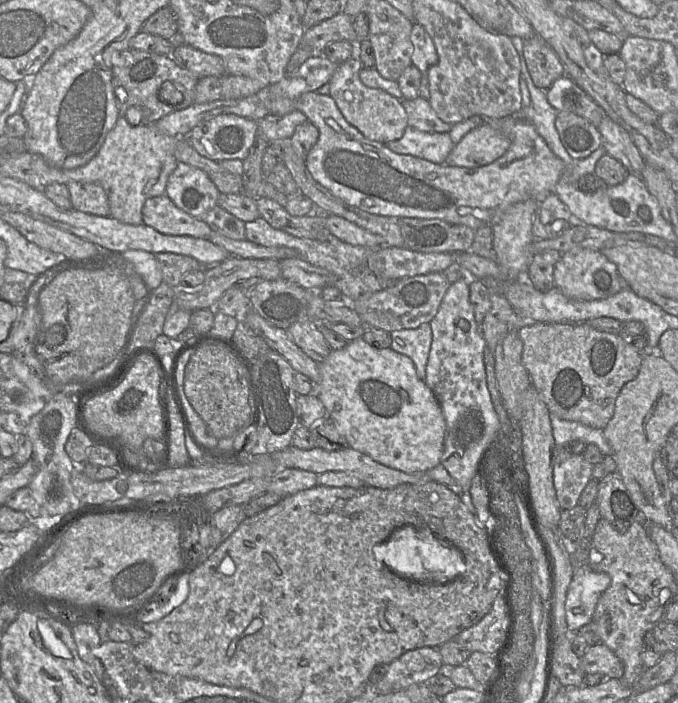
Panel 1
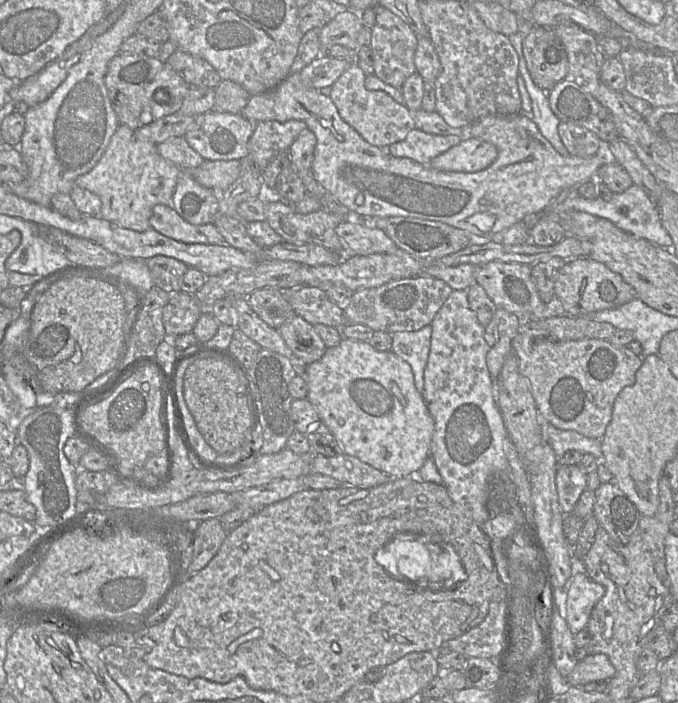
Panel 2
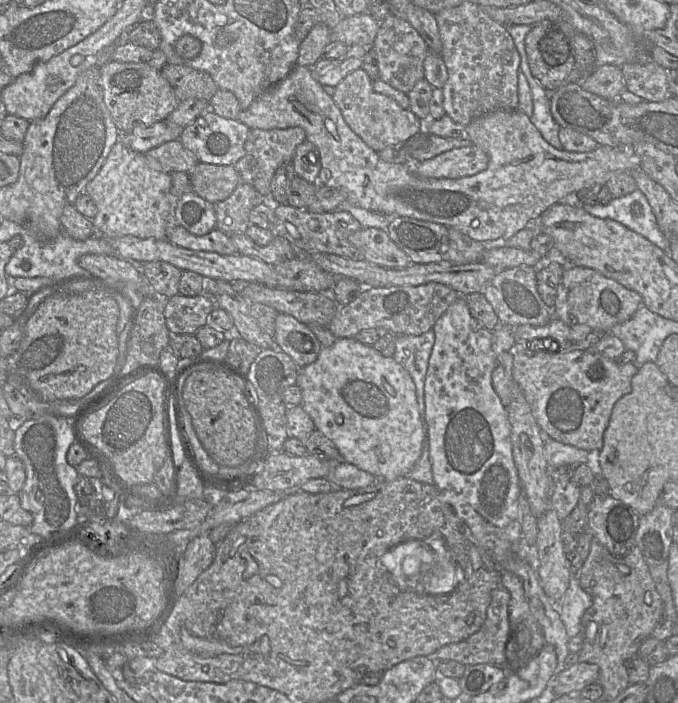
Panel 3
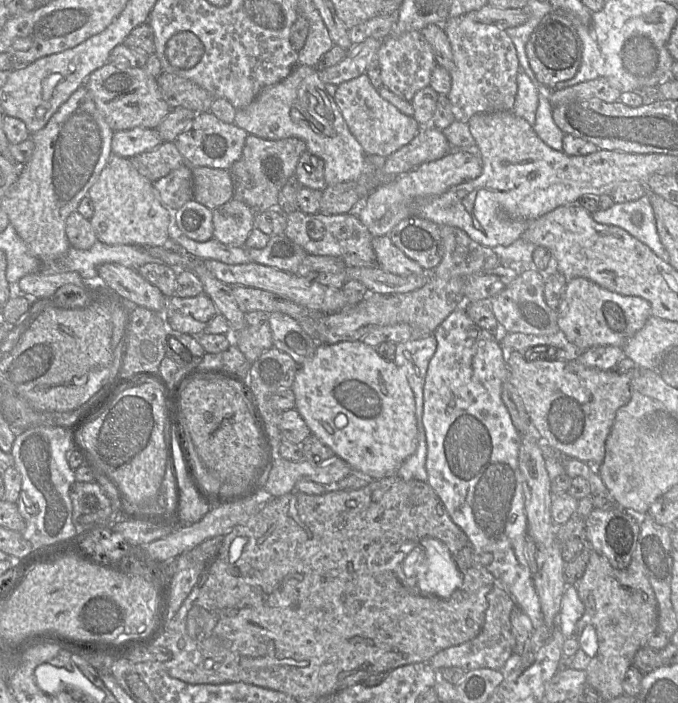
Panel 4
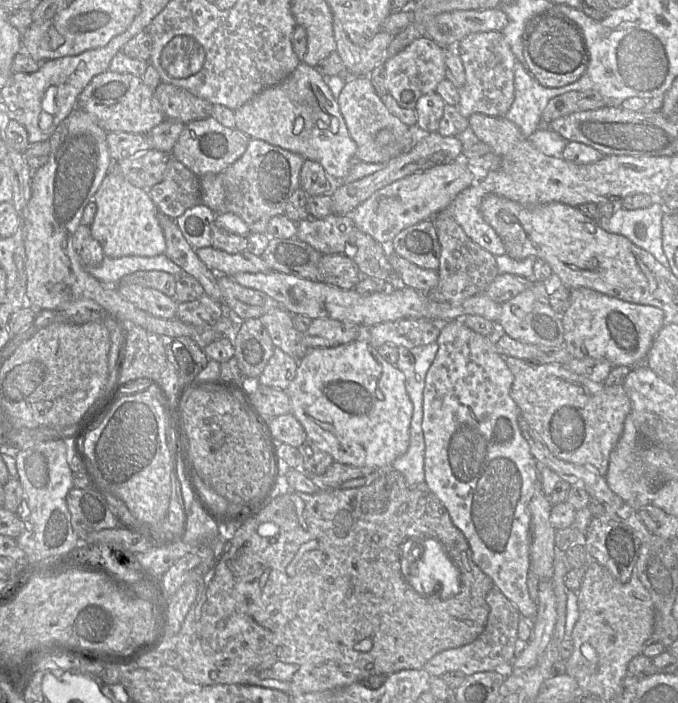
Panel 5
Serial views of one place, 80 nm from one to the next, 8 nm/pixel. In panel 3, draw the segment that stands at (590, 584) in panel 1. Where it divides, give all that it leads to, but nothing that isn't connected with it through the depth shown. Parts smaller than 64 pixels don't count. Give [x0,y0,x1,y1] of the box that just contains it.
[559,576,592,638]

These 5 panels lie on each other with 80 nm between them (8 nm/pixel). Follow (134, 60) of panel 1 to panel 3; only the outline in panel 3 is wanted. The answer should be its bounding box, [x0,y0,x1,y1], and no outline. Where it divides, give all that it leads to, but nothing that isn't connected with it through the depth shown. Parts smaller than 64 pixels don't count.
[100,60,179,134]

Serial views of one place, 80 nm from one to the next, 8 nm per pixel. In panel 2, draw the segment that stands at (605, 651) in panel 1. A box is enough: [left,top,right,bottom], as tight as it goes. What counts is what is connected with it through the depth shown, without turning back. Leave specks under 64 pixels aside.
[564,654,615,687]

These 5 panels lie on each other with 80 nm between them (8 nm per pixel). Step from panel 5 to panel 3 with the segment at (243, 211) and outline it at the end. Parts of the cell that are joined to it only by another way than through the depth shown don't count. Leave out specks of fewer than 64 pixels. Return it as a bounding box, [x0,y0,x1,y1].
[234,127,305,200]

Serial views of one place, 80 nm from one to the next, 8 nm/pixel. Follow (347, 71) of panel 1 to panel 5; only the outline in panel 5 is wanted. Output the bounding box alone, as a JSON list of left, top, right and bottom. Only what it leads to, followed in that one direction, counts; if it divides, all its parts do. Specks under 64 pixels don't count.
[337,76,420,163]

